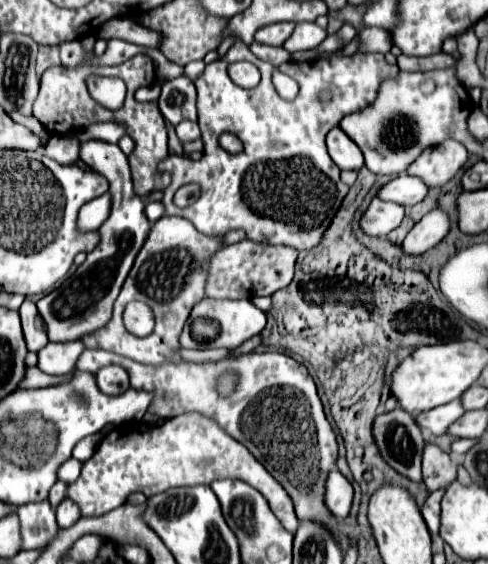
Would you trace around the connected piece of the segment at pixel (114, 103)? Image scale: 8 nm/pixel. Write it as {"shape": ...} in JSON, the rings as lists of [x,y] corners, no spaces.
{"shape":[[[89,77],[87,81],[91,97],[107,109],[121,109],[125,101],[125,83],[111,77]]]}

